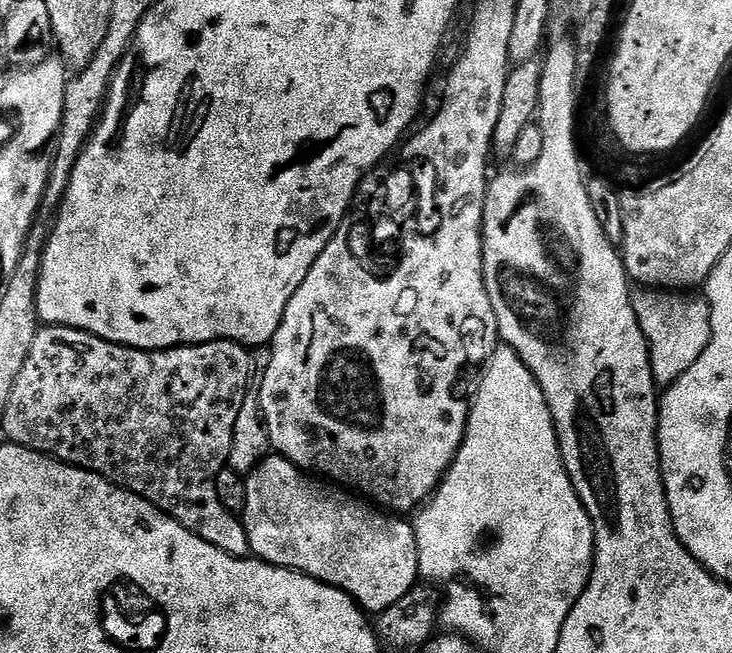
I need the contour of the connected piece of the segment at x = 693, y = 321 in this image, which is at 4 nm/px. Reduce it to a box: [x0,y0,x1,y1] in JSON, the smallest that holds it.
[632,286,710,386]

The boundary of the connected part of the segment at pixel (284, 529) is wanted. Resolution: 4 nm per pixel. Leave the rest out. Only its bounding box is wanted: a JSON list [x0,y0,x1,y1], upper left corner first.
[242,454,420,614]

